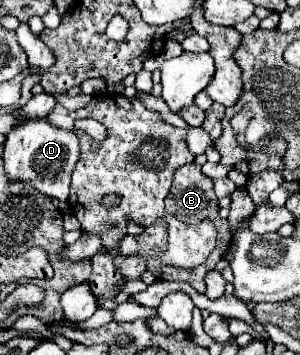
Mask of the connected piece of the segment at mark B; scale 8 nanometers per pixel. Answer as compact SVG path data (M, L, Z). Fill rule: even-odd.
M186 163L186 165L182 165L182 167L176 171L172 189L170 189L168 197L166 197L166 211L172 213L178 221L182 221L182 223L186 223L186 225L196 225L196 223L200 223L200 221L208 219L208 221L212 221L212 223L216 225L216 229L218 229L218 241L216 241L214 253L206 259L206 263L202 263L202 267L190 271L190 273L192 273L190 285L192 285L198 293L206 293L204 275L206 275L208 271L212 271L220 259L224 259L224 253L228 251L230 241L232 241L232 231L230 231L230 221L228 221L228 219L222 219L222 217L218 215L218 197L216 197L214 189L212 189L212 179L202 173L200 165L196 165L196 163Z

